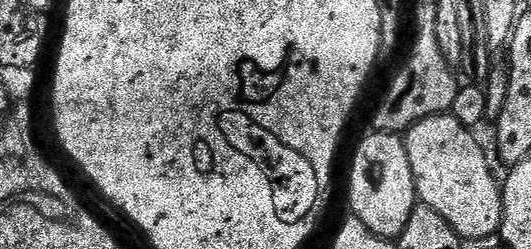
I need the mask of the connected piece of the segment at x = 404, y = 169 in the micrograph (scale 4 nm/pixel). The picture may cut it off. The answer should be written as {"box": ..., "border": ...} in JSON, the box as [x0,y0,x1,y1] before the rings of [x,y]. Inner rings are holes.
{"box":[350,127,416,230],"border":[[[367,127],[367,132],[358,136],[354,144],[354,165],[350,168],[350,204],[353,211],[360,213],[366,221],[376,228],[393,230],[397,228],[400,218],[408,214],[408,206],[416,199],[414,175],[408,162],[408,154],[404,150],[401,131],[392,128]]]}

